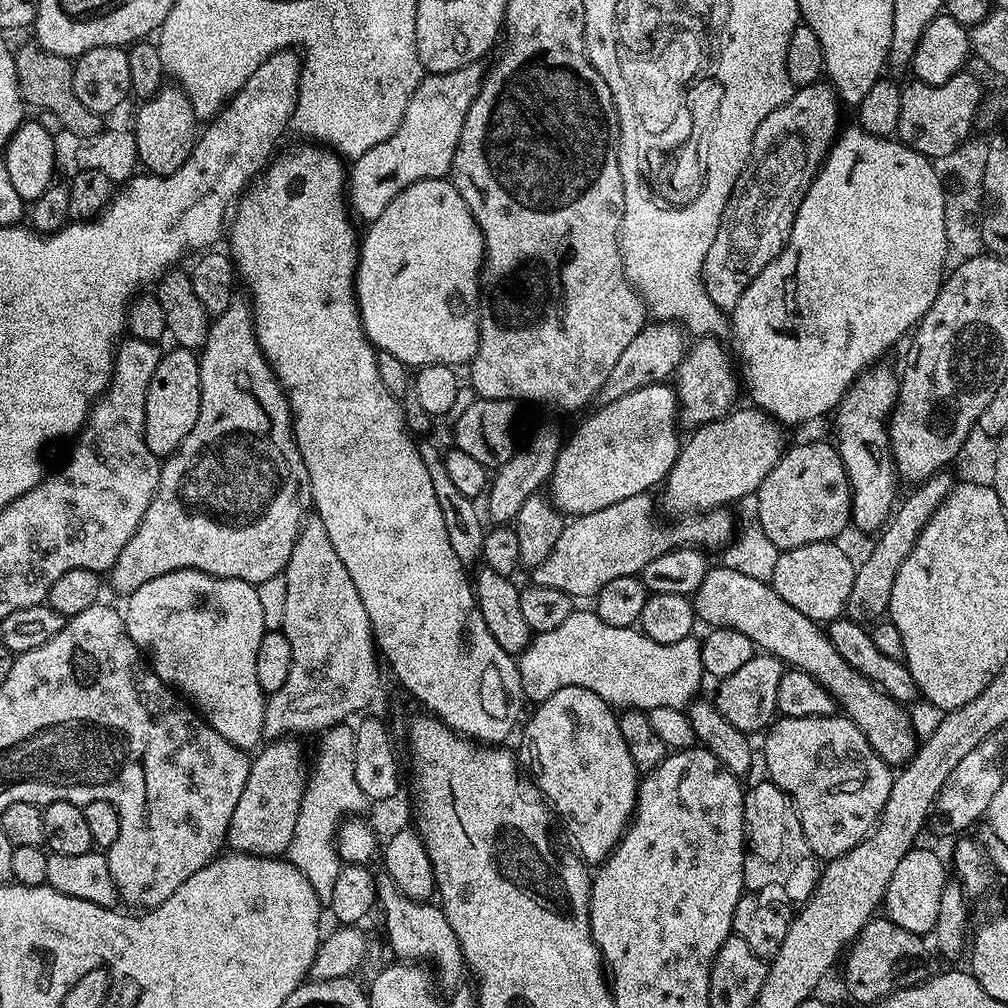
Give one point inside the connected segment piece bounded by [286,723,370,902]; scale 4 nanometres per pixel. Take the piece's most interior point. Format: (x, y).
(332, 796)

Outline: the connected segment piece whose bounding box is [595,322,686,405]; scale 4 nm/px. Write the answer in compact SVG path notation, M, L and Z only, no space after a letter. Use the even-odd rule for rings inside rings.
M648 322L644 329L622 350L618 363L596 395L597 405L618 402L618 398L626 398L626 394L634 394L634 390L642 390L651 384L667 381L676 371L676 367L684 361L686 332L681 325L675 322ZM668 376L668 377L667 377Z

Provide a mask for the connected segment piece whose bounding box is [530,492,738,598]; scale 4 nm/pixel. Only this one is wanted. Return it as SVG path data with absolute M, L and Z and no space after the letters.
M649 493L634 494L630 498L622 498L622 502L614 502L614 506L606 506L606 510L594 510L594 514L577 516L569 519L565 523L562 534L558 534L558 542L554 542L554 550L550 550L550 555L546 557L546 562L542 566L531 569L530 578L532 584L538 586L550 586L554 590L562 590L567 596L579 598L579 596L595 597L608 582L614 578L626 578L627 576L639 577L640 572L646 566L646 562L654 562L658 554L666 554L671 548L717 548L723 550L732 543L734 533L738 524L728 513L727 507L714 508L711 510L700 510L695 514L685 515L677 524L672 524L667 528L664 524L656 524L652 517L652 499Z

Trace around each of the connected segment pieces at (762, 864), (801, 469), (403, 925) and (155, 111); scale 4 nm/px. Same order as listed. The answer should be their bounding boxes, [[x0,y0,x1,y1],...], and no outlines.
[[744,780,820,902],[754,440,852,550],[376,874,466,990],[136,86,198,176]]

